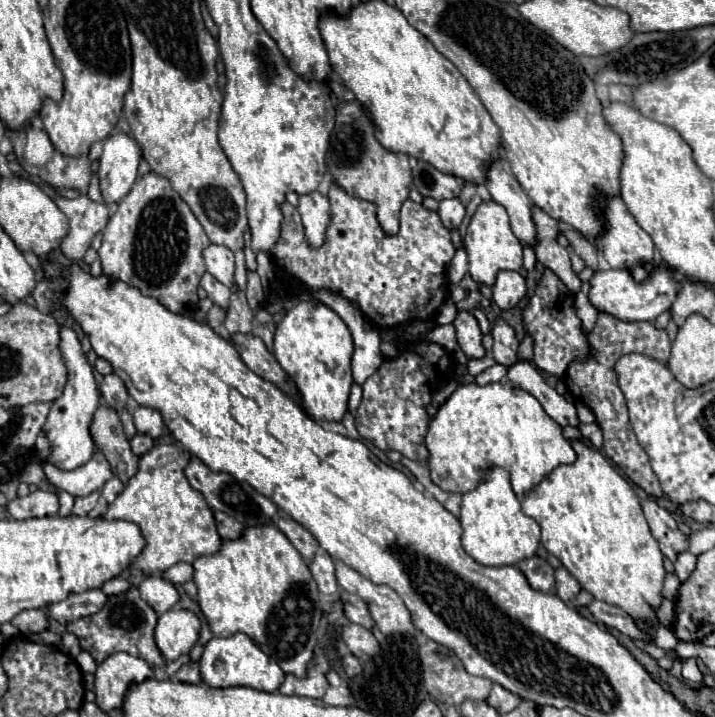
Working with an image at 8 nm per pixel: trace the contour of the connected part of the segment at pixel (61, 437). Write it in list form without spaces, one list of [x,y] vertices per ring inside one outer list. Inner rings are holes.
[[[59,325],[59,349],[61,349],[61,355],[63,355],[63,361],[65,361],[65,367],[67,367],[67,385],[65,385],[65,391],[63,395],[55,401],[55,405],[51,407],[49,411],[49,417],[47,417],[47,423],[45,423],[45,431],[49,435],[49,439],[53,437],[53,441],[57,439],[57,447],[53,447],[53,455],[51,455],[51,463],[57,465],[59,469],[75,469],[77,465],[83,465],[85,461],[89,461],[89,457],[95,453],[95,447],[93,447],[93,439],[89,435],[89,423],[91,423],[91,417],[93,417],[93,411],[97,409],[99,405],[99,391],[97,391],[97,383],[95,383],[95,377],[93,377],[93,367],[89,365],[87,361],[87,355],[81,347],[81,341],[77,337],[77,333],[67,327],[67,325]]]

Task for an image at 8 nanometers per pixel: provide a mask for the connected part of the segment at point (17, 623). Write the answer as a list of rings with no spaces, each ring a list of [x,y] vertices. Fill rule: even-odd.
[[[27,609],[11,619],[11,625],[21,633],[39,633],[47,629],[47,615],[43,609]]]

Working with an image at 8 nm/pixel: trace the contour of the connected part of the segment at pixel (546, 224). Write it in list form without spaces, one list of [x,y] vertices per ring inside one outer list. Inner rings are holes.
[[[531,207],[533,211],[533,223],[537,229],[535,235],[535,255],[537,261],[541,261],[545,267],[557,273],[557,277],[567,285],[571,293],[577,293],[581,289],[581,279],[573,271],[571,261],[569,261],[569,251],[557,243],[559,235],[559,221],[549,217],[545,211],[539,207]]]

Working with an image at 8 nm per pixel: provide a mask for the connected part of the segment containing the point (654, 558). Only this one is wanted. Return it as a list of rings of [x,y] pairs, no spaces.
[[[579,439],[571,441],[571,447],[577,453],[575,463],[559,465],[539,485],[535,485],[527,495],[523,495],[521,499],[523,513],[539,523],[543,547],[563,563],[563,567],[581,583],[583,589],[587,589],[595,599],[601,599],[611,605],[619,605],[633,619],[637,619],[641,627],[653,633],[655,625],[649,627],[645,625],[645,621],[655,623],[655,609],[663,599],[661,587],[663,587],[665,567],[657,541],[653,539],[647,521],[643,517],[639,499],[631,489],[631,485],[627,483],[627,479],[600,450],[589,447]]]

